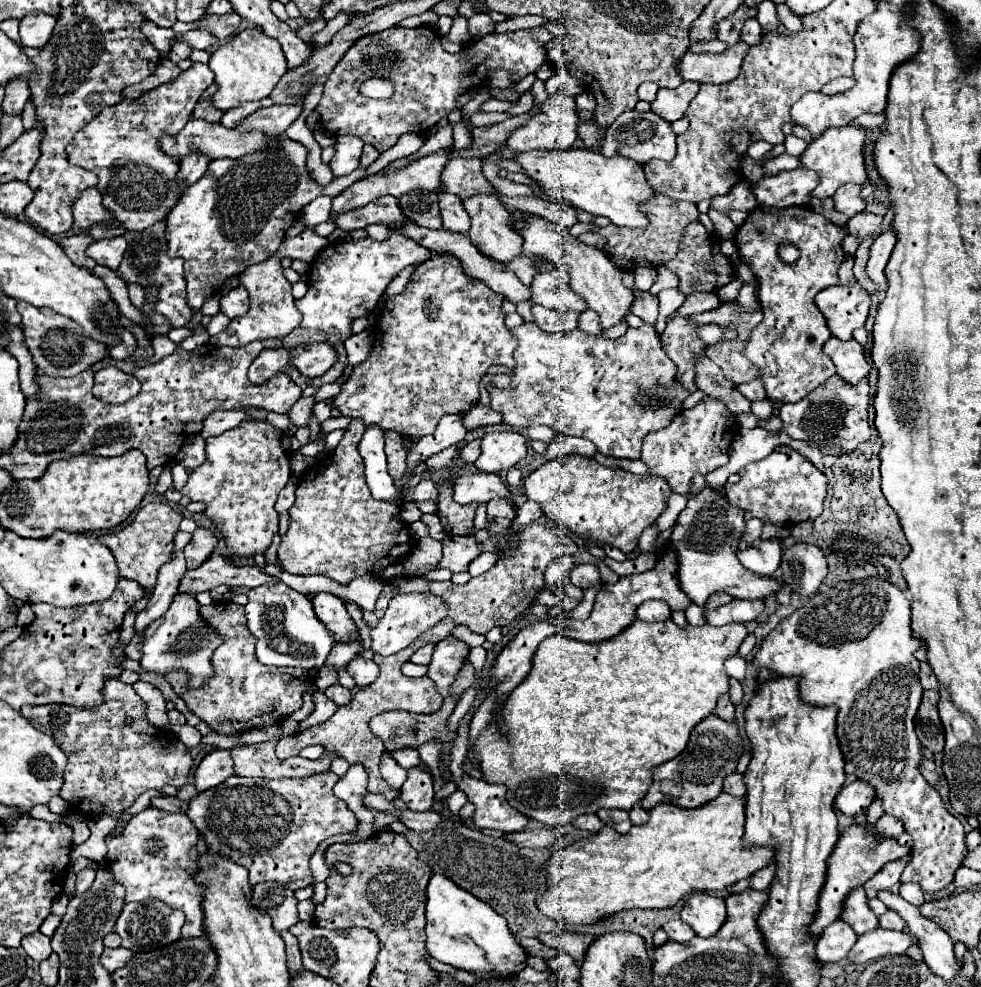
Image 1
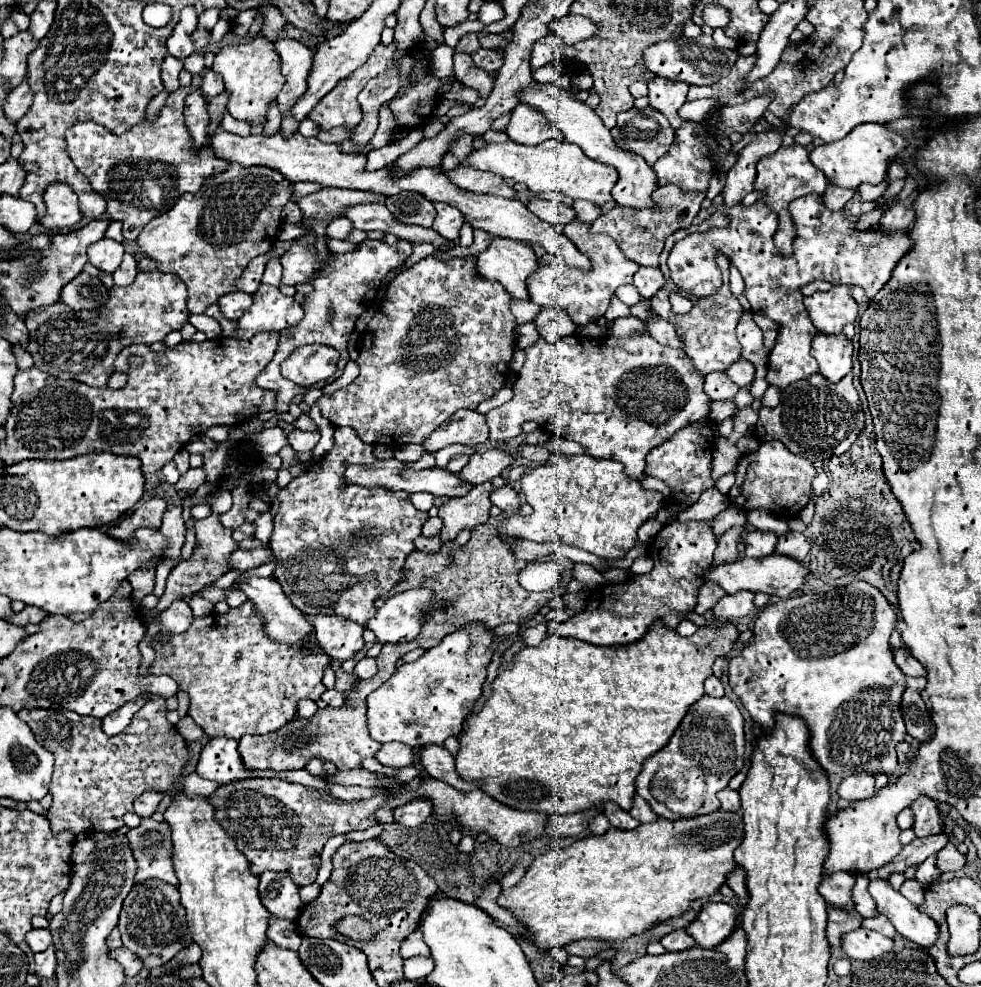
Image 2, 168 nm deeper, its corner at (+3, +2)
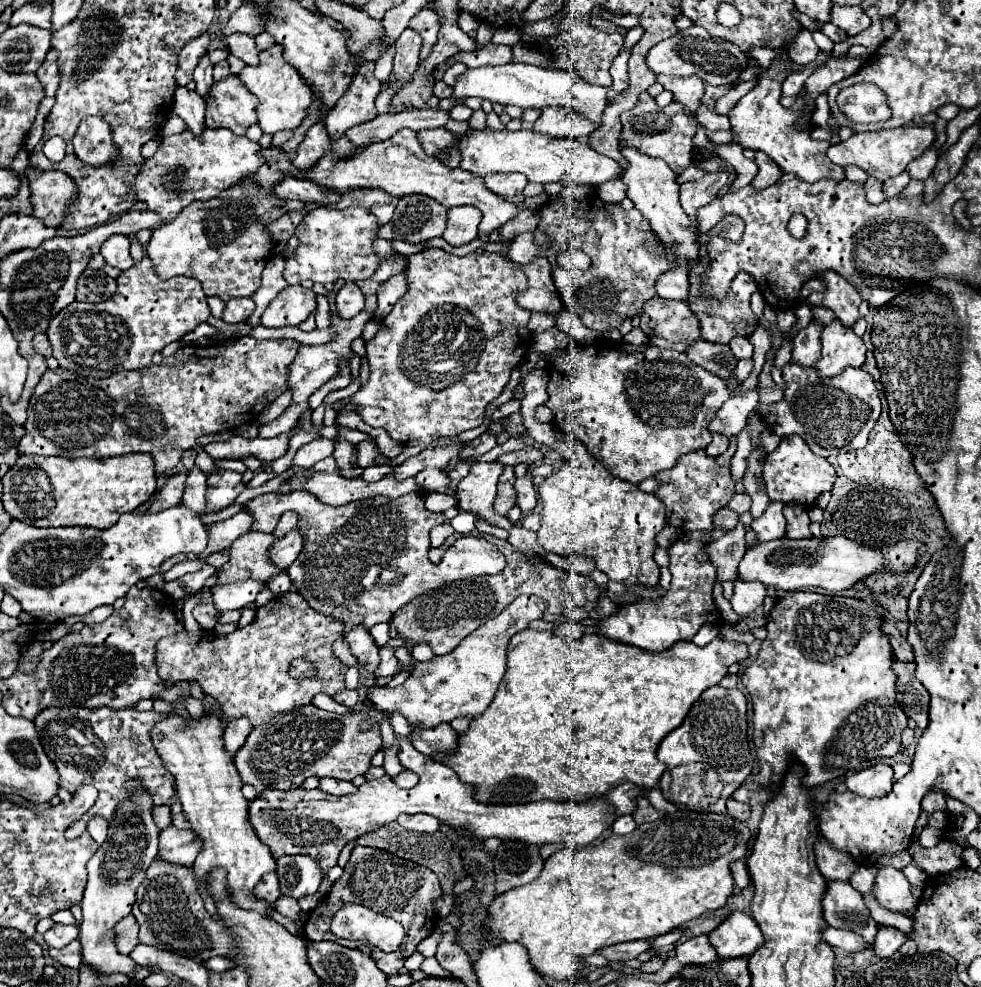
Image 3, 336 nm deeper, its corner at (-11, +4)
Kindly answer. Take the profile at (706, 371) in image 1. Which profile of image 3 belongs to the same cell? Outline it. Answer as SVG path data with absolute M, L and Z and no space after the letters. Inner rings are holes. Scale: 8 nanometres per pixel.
M750 357L750 359L742 359L742 361L738 361L738 365L736 365L736 369L734 369L732 377L734 377L736 381L744 381L744 379L750 375L752 367L754 367L754 361L752 361L752 357Z

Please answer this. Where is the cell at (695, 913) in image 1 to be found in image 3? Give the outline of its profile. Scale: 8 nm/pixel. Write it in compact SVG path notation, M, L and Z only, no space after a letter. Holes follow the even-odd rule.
M732 913L708 939L720 959L750 957L764 941L758 923L746 913Z

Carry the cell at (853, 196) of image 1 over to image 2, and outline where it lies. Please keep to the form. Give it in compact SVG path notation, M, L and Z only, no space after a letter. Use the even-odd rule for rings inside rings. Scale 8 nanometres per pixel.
M862 183L856 193L862 201L876 201L884 191L886 191L886 185L888 183L880 183L880 185L868 185L868 183Z

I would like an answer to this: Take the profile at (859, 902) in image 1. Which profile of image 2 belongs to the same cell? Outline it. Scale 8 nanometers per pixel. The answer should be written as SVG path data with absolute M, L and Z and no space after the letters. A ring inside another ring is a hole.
M840 871L834 873L832 877L824 877L818 891L826 899L826 903L834 909L844 909L844 911L854 911L854 901L852 901L852 887L854 887L854 875Z

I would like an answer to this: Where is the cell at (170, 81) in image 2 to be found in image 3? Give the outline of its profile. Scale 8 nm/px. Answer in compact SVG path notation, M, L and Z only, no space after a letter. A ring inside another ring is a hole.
M178 87L174 93L174 113L180 115L192 133L200 133L204 129L204 99L196 91L188 91L186 87Z

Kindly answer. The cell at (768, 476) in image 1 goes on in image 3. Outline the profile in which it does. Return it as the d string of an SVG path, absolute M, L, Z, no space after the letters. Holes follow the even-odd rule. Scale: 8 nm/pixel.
M796 435L784 437L782 443L764 461L764 485L768 497L774 501L790 503L796 499L804 507L810 507L824 491L832 489L834 479L836 479L834 467L824 457L814 455L810 447Z

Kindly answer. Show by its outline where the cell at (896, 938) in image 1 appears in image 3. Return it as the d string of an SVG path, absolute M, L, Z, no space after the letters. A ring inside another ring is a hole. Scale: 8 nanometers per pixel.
M826 927L822 931L822 937L828 945L832 947L840 947L848 953L860 953L866 949L866 943L862 937L858 937L856 933L852 931L846 931L846 929L836 929L836 927Z

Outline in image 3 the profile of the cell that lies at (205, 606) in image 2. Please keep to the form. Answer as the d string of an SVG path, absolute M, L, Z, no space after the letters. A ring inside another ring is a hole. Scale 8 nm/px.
M236 581L236 583L214 583L210 587L212 601L218 607L218 611L228 611L228 609L242 609L248 603L256 599L256 593L264 587L262 581Z

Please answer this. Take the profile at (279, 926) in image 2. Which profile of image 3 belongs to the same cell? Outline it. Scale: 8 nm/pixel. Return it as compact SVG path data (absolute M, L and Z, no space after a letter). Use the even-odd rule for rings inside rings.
M278 897L278 901L276 901L276 911L280 911L282 915L286 915L286 917L290 917L292 921L296 921L296 923L300 923L300 905L298 905L298 901L296 899L292 899L292 897Z

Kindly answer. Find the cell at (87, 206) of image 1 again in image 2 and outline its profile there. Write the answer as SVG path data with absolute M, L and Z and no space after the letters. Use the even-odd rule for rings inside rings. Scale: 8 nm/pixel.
M52 183L44 193L46 217L40 221L46 229L64 229L76 225L84 215L80 213L78 195L66 183Z

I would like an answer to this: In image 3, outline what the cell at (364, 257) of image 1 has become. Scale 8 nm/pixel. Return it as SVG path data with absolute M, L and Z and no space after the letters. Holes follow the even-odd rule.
M398 255L398 257L394 257L394 259L382 259L382 261L380 261L380 267L376 269L376 273L374 273L370 279L366 279L366 281L356 281L356 285L360 287L360 291L362 291L364 297L366 297L366 307L356 315L356 319L354 319L354 317L352 317L352 319L342 319L342 317L336 313L336 303L334 303L336 293L330 293L330 295L328 295L330 313L332 313L332 325L330 325L330 327L336 331L336 339L330 341L330 343L326 343L326 345L312 345L312 347L310 347L310 345L300 345L300 349L298 349L298 353L296 353L296 359L294 359L294 363L290 365L290 375L288 375L288 385L290 385L290 389L294 391L294 401L292 401L292 405L290 405L276 421L270 421L270 423L262 425L258 437L270 439L270 437L278 437L278 435L282 435L282 433L290 433L292 427L296 425L296 421L300 419L302 411L306 411L310 395L312 395L316 389L320 389L330 377L334 377L334 375L338 373L338 361L340 361L340 359L352 361L354 353L352 353L350 345L352 345L352 341L354 341L356 337L362 335L364 325L372 319L372 315L374 315L374 311L376 311L376 289L378 289L386 279L390 279L392 275L404 271L404 269L406 269L406 263L408 263L406 257L402 257L402 255Z

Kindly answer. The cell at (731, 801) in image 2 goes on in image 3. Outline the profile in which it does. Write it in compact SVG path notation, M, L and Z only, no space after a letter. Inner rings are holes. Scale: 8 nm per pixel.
M728 799L726 801L726 815L736 819L736 821L746 821L748 815L750 815L750 805L746 803L738 803L734 799Z

